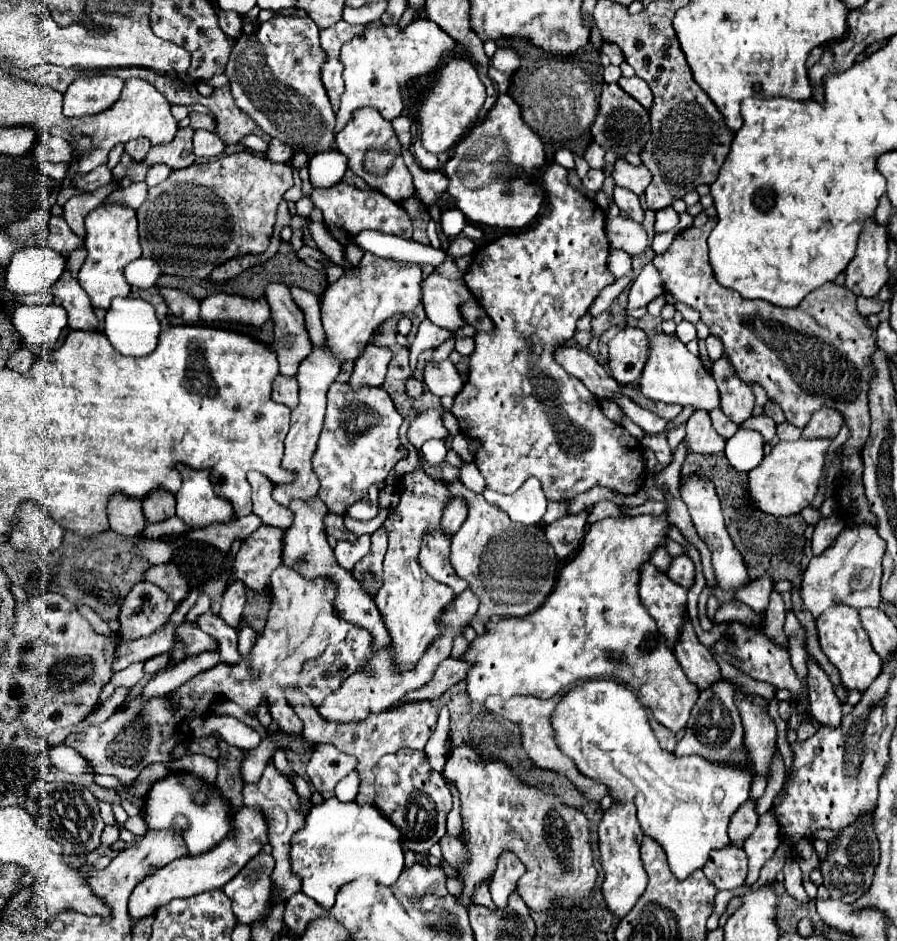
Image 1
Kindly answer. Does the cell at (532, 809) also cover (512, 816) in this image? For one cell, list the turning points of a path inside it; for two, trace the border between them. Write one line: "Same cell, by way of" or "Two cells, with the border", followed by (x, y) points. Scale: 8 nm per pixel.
Same cell, by way of (522, 813)

